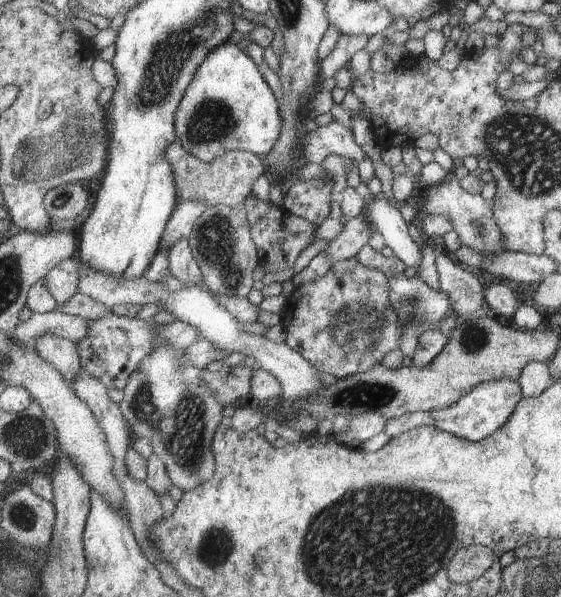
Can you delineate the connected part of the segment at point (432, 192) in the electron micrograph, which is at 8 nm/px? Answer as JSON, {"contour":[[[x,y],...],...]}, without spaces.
{"contour":[[[456,177],[439,185],[426,187],[426,200],[423,211],[428,215],[447,216],[460,235],[463,244],[481,255],[486,253],[500,254],[506,251],[503,245],[503,232],[494,218],[494,200],[485,199],[482,195],[474,195],[463,187]]]}

